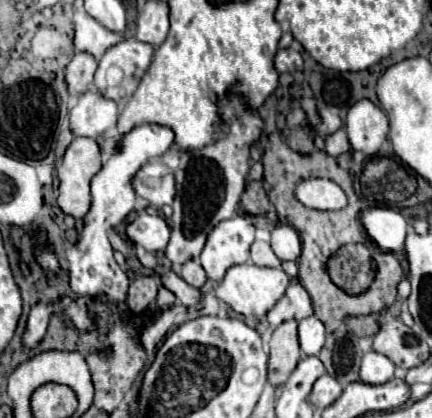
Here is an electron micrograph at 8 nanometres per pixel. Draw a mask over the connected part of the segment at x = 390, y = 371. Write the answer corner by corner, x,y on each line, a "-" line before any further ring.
367,352
361,362
361,380
369,384
383,384
391,378
395,378
395,364
379,352

